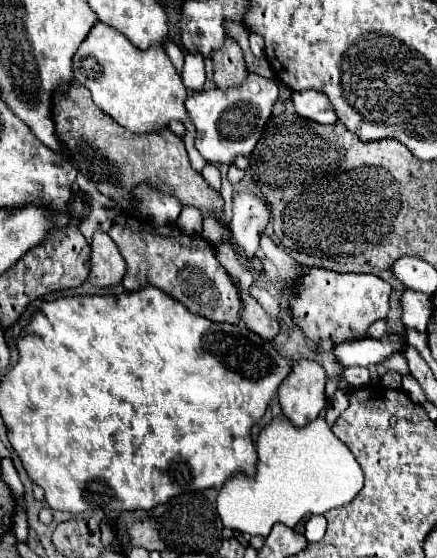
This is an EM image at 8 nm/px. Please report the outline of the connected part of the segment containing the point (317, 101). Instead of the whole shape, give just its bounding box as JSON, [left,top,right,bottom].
[293,90,337,124]

